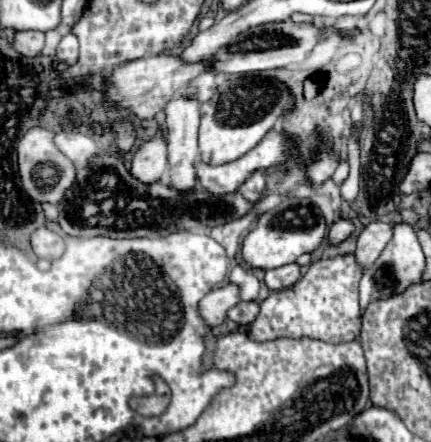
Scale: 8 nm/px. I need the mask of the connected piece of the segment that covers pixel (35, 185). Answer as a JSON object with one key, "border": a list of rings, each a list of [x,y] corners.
{"border":[[[32,127],[20,141],[16,147],[18,153],[18,173],[20,173],[20,181],[24,191],[28,193],[28,197],[32,201],[38,203],[52,203],[52,205],[60,205],[66,197],[66,191],[72,187],[74,179],[76,179],[76,167],[72,161],[68,161],[68,157],[64,157],[64,153],[54,145],[54,133],[42,127]]]}

